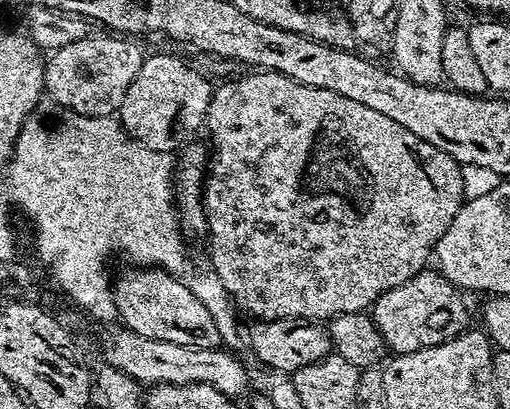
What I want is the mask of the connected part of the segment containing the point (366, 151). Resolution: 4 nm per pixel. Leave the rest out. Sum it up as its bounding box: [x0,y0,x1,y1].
[204,71,466,323]

